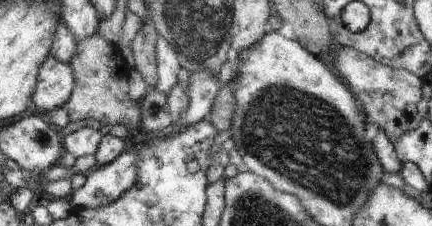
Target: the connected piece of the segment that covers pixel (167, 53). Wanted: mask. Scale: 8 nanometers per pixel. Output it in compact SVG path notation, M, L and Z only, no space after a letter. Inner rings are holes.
M160 33L156 41L157 58L159 59L159 77L156 89L162 91L166 97L178 85L178 71L181 63L179 53L168 43L168 38Z

